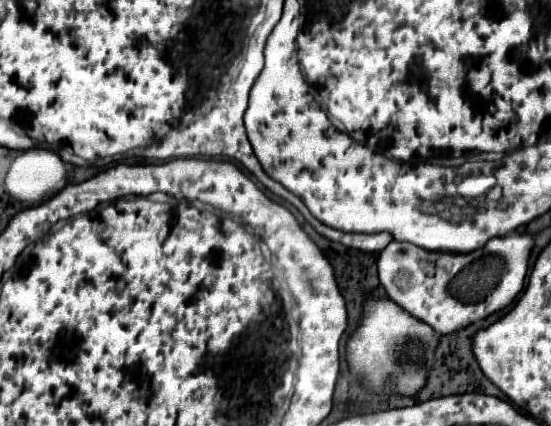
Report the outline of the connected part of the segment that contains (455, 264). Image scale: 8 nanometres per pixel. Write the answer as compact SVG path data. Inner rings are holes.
M525 232L493 238L485 244L485 250L475 250L469 254L427 252L409 242L391 242L379 254L379 282L387 296L411 316L429 324L439 334L451 334L513 302L525 282L531 248L533 238ZM399 270L411 274L411 286L403 290L395 284Z

